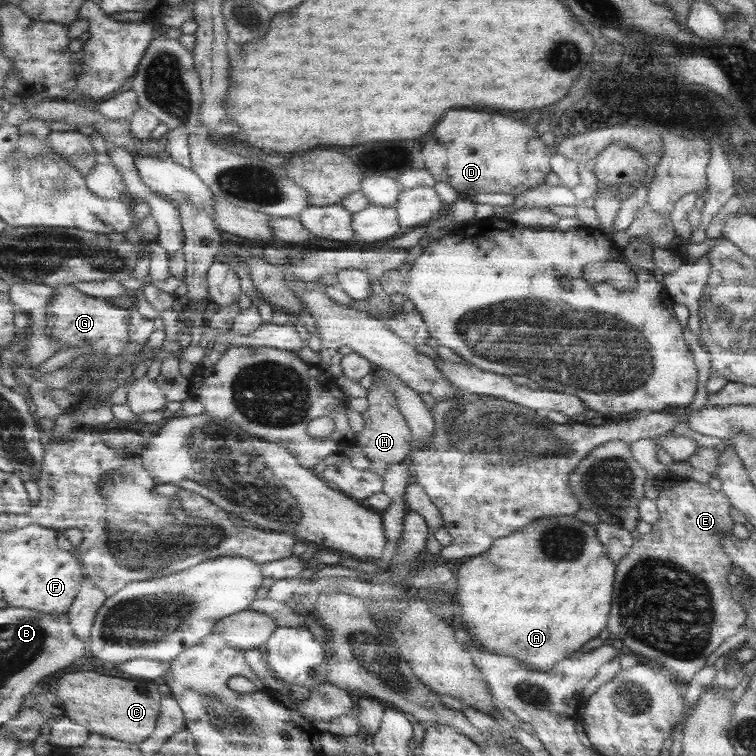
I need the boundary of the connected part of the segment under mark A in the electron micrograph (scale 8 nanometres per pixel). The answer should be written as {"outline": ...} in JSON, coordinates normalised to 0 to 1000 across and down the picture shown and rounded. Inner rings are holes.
{"outline":[[[735,683],[722,687],[713,687],[696,694],[688,702],[677,705],[652,716],[651,722],[638,733],[620,737],[614,742],[606,755],[601,759],[601,788],[603,794],[603,811],[607,817],[607,832],[615,833],[623,844],[623,849],[644,862],[660,865],[661,868],[676,868],[701,886],[709,889],[725,889],[737,876],[751,870],[758,862],[766,860],[779,847],[788,845],[788,841],[802,831],[804,812],[807,812],[807,791],[810,791],[810,770],[812,770],[812,743],[799,730],[799,724],[790,712],[790,698],[765,689],[762,683]]]}

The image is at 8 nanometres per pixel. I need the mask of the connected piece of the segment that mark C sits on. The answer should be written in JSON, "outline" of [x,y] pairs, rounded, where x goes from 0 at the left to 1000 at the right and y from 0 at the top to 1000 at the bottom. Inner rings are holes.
{"outline":[[[132,889],[86,890],[77,901],[74,918],[87,933],[89,947],[103,958],[116,958],[122,970],[138,971],[171,984],[188,984],[208,966],[217,918],[201,899],[164,899]]]}

